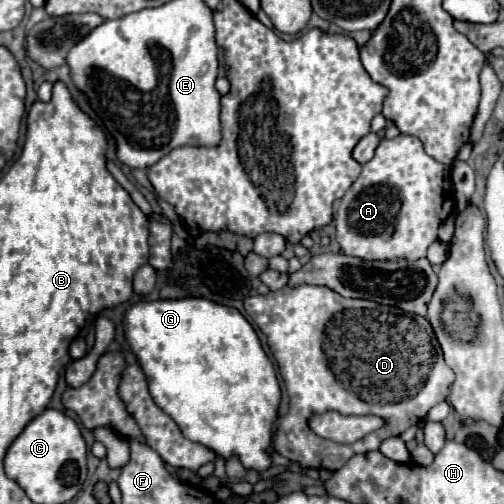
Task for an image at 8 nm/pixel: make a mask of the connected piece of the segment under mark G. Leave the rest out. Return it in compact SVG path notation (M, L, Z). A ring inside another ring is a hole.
M206 297L138 301L124 313L124 337L146 375L154 403L174 419L186 439L210 447L224 459L238 455L246 469L270 467L270 427L278 417L280 385L254 327L238 309Z

